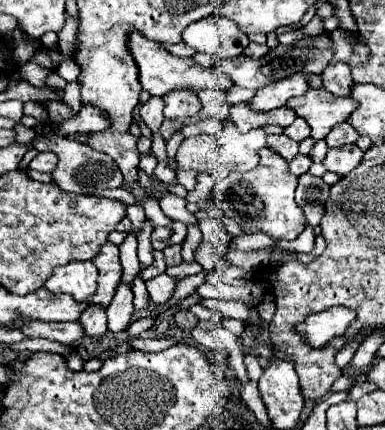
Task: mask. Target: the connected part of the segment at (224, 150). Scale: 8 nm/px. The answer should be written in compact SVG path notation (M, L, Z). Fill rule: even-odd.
M232 122L224 126L218 136L190 136L184 138L176 152L176 166L180 170L196 170L197 184L192 191L209 193L217 182L224 179L228 172L248 172L258 166L258 150L266 146L266 132L262 128L240 134Z

